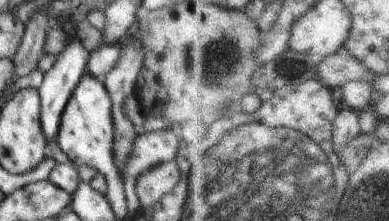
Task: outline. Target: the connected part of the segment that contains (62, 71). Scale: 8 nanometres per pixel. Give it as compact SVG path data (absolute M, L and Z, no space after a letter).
M72 37L58 55L54 66L43 74L42 84L38 91L41 100L41 125L47 138L47 143L48 140L57 136L62 113L81 77L85 74L84 68L86 68L88 59L89 52L81 45L80 39Z

